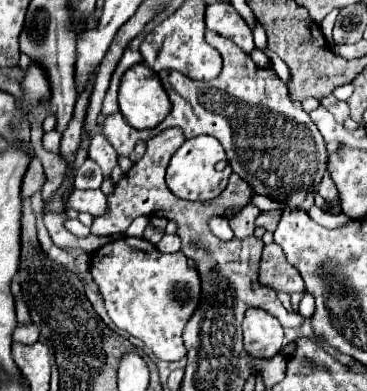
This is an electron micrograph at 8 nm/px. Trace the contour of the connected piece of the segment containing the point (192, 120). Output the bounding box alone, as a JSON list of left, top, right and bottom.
[100,31,328,209]

